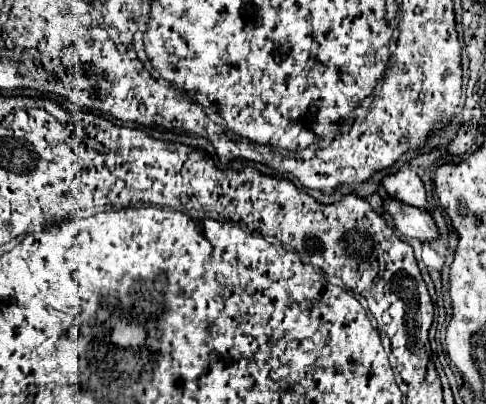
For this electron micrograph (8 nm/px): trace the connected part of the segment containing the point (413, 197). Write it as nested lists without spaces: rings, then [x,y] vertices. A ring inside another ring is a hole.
[[[401,168],[397,174],[385,176],[381,184],[391,198],[403,204],[427,210],[427,194],[425,194],[423,182],[417,176],[417,172],[413,172],[411,168]]]

